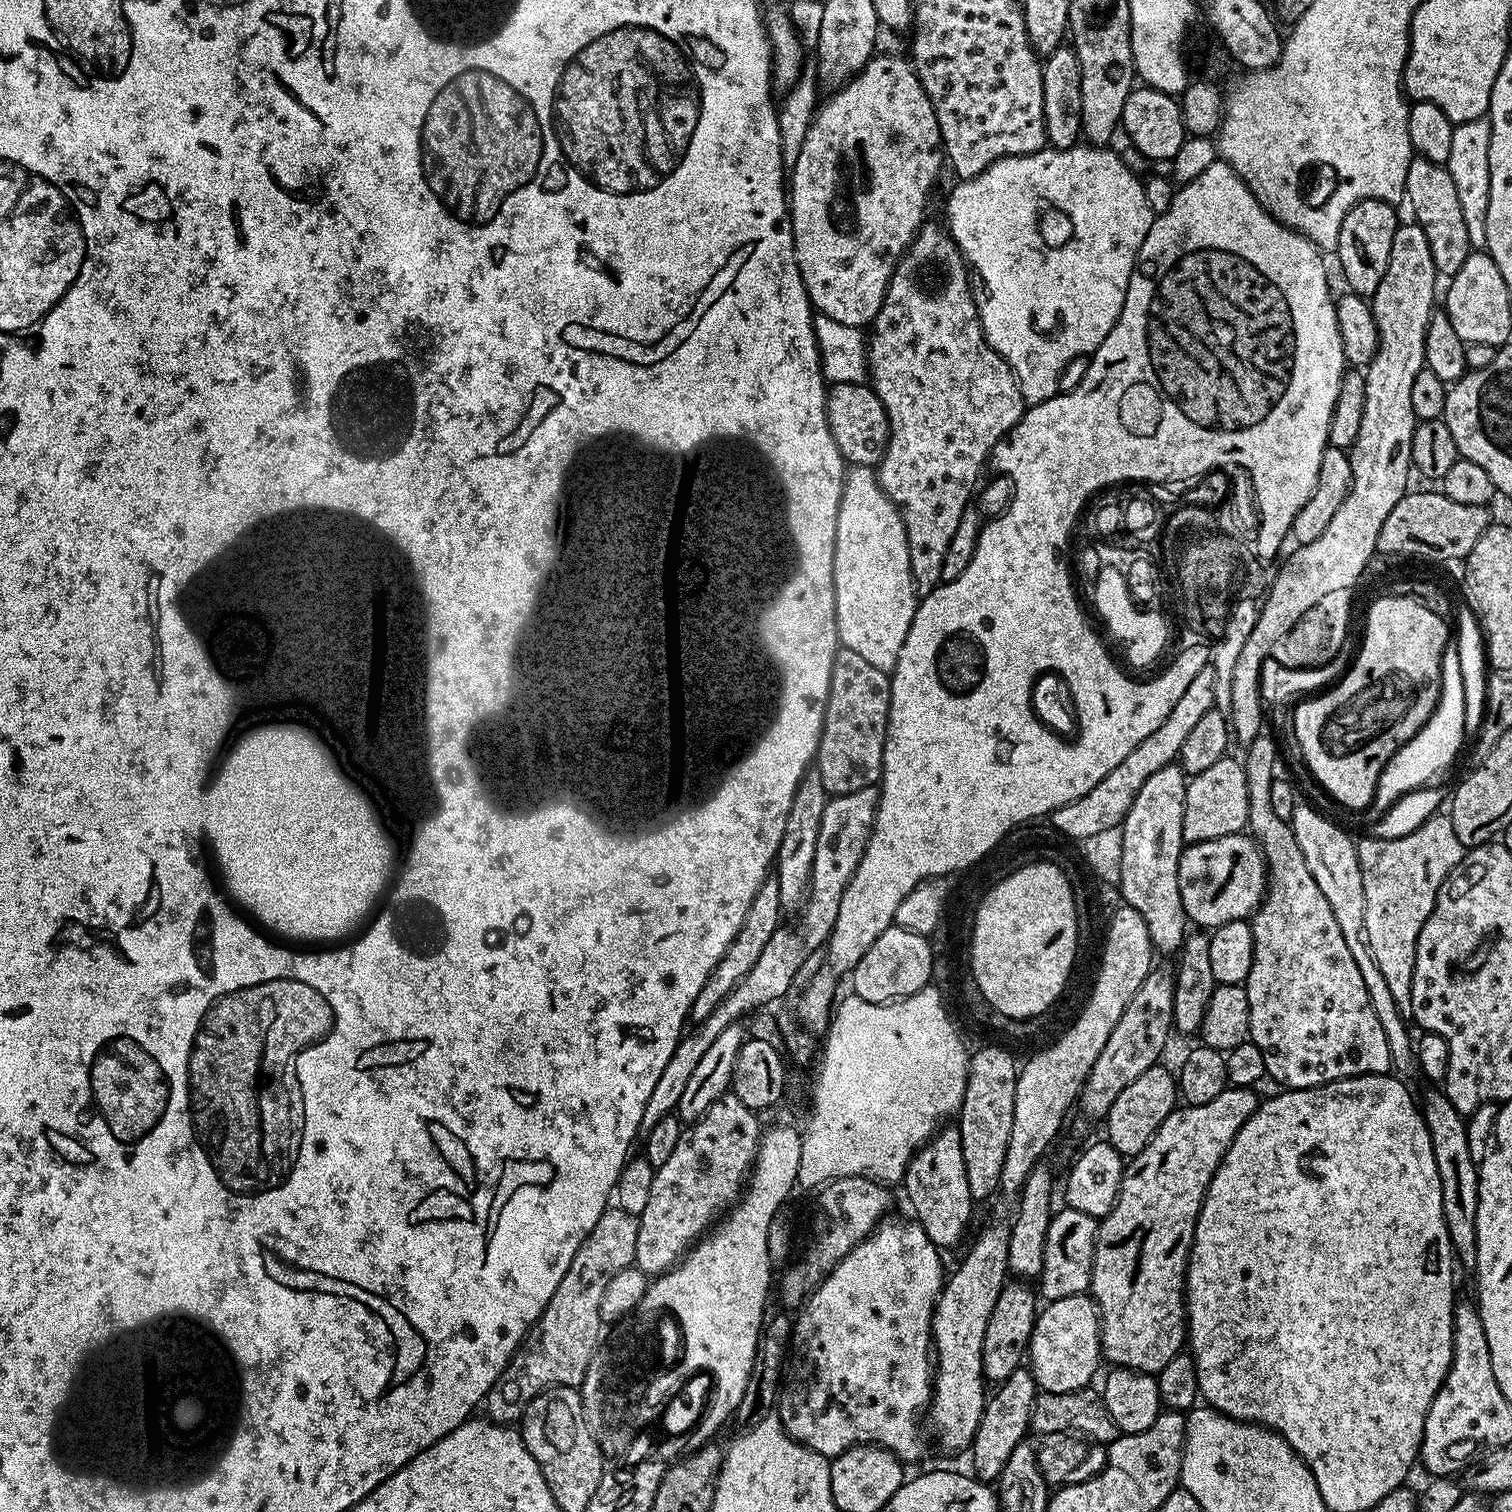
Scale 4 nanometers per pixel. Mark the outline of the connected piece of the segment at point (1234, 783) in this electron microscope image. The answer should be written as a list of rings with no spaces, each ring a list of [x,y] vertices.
[[[1231,755],[1223,756],[1218,762],[1214,762],[1214,766],[1209,766],[1206,770],[1202,770],[1202,774],[1187,781],[1182,792],[1184,795],[1182,830],[1188,844],[1243,833],[1247,829],[1250,794],[1246,782],[1246,770],[1239,759],[1232,759]]]

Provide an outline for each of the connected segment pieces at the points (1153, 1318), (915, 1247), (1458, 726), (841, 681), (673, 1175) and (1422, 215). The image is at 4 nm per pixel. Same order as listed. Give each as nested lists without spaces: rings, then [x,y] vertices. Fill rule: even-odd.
[[[1227,1087],[1210,1102],[1177,1107],[1158,1126],[1154,1138],[1124,1165],[1120,1193],[1112,1209],[1099,1221],[1094,1246],[1090,1295],[1100,1312],[1100,1350],[1109,1365],[1158,1374],[1186,1344],[1184,1272],[1192,1249],[1204,1191],[1214,1178],[1230,1142],[1256,1112],[1258,1097],[1252,1088]]]
[[[893,1218],[885,1219],[874,1231],[864,1239],[858,1246],[854,1246],[854,1250],[850,1250],[850,1254],[846,1254],[846,1258],[842,1258],[842,1262],[838,1262],[838,1266],[834,1266],[834,1270],[828,1277],[824,1279],[820,1285],[815,1288],[808,1295],[808,1299],[800,1305],[798,1311],[794,1316],[794,1323],[792,1325],[792,1338],[790,1341],[790,1355],[786,1360],[786,1371],[782,1376],[782,1387],[778,1397],[778,1415],[782,1426],[788,1431],[788,1436],[791,1440],[797,1440],[800,1444],[805,1444],[810,1450],[814,1450],[818,1454],[829,1458],[841,1456],[846,1450],[850,1450],[856,1444],[879,1444],[881,1448],[887,1448],[902,1462],[909,1462],[908,1460],[920,1460],[924,1456],[924,1436],[920,1433],[920,1420],[922,1424],[922,1414],[927,1413],[928,1406],[932,1402],[932,1382],[934,1379],[934,1345],[932,1343],[932,1315],[936,1312],[936,1303],[940,1300],[940,1294],[944,1290],[946,1283],[946,1268],[944,1272],[944,1264],[940,1261],[942,1256],[941,1249],[936,1247],[934,1242],[930,1242],[930,1238],[926,1234],[926,1230],[922,1230],[922,1226],[916,1223],[915,1219],[908,1218],[908,1220],[892,1220]]]
[[[1450,640],[1443,650],[1442,670],[1440,671],[1440,696],[1431,718],[1424,723],[1418,734],[1405,743],[1408,747],[1408,768],[1428,768],[1428,764],[1440,764],[1440,778],[1445,777],[1455,765],[1455,758],[1466,739],[1464,726],[1464,686],[1460,671],[1458,646]]]
[[[837,647],[834,666],[830,670],[830,694],[824,711],[822,734],[814,761],[814,767],[821,772],[822,785],[829,797],[854,794],[871,784],[879,785],[884,769],[884,743],[891,697],[892,681],[889,673],[878,670],[878,666],[870,666],[870,662],[866,662],[866,658],[861,658],[859,654],[854,654],[854,650]]]
[[[726,1094],[718,1098],[718,1102],[714,1102],[714,1106],[710,1106],[710,1110],[706,1110],[700,1120],[689,1123],[681,1131],[678,1146],[674,1146],[674,1154],[670,1154],[666,1166],[656,1169],[646,1210],[642,1210],[638,1218],[640,1225],[635,1267],[641,1268],[648,1278],[655,1278],[669,1268],[675,1268],[684,1259],[688,1249],[740,1199],[756,1162],[756,1152],[760,1149],[762,1127],[759,1118],[755,1111],[748,1109],[736,1096]]]
[[[1413,155],[1410,170],[1406,170],[1406,200],[1412,203],[1415,223],[1420,224],[1422,230],[1426,230],[1426,238],[1430,238],[1430,250],[1434,254],[1437,273],[1441,277],[1450,278],[1462,266],[1462,262],[1466,262],[1468,253],[1473,249],[1470,237],[1466,235],[1466,222],[1462,219],[1458,190],[1447,167]]]

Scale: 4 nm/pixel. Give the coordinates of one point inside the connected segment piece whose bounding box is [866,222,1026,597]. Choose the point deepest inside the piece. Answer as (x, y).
(949, 397)

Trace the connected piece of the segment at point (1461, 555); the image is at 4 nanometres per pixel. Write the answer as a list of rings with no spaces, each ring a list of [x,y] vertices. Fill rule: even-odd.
[[[1409,491],[1386,514],[1382,530],[1378,530],[1377,553],[1405,552],[1408,556],[1421,556],[1424,560],[1463,560],[1470,554],[1474,542],[1482,538],[1494,516],[1485,506],[1462,506],[1454,498],[1446,498],[1443,491],[1415,492]]]

